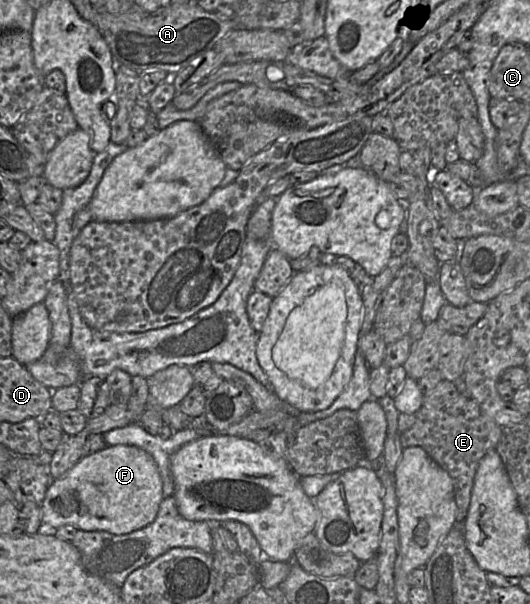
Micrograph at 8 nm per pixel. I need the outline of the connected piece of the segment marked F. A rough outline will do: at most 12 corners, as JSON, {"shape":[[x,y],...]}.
{"shape":[[106,445],[51,480],[52,528],[128,534],[163,499],[153,457]]}

